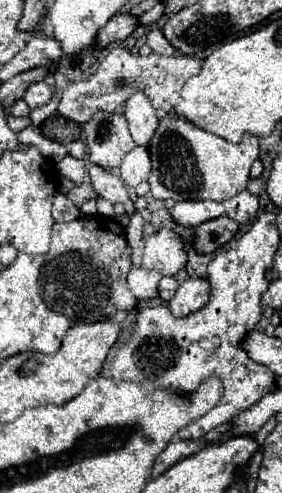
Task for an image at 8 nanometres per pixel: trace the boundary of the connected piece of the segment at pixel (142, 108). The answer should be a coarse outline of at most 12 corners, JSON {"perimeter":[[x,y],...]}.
{"perimeter":[[136,91],[124,105],[130,133],[148,145],[158,127],[158,115]]}

